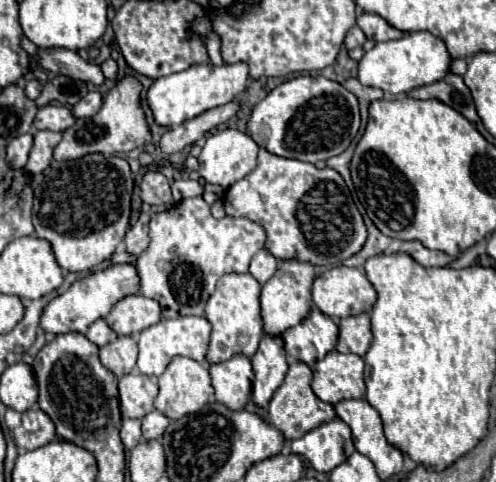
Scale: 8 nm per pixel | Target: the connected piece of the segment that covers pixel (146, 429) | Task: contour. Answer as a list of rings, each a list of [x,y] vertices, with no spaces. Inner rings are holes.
[[[157,410],[149,412],[147,416],[143,416],[143,438],[145,440],[153,440],[159,438],[169,426],[169,418]]]

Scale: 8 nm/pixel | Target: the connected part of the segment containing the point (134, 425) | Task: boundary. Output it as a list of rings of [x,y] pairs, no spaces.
[[[123,420],[123,426],[121,426],[121,440],[123,440],[123,446],[127,450],[131,450],[133,446],[139,444],[141,440],[141,420]]]

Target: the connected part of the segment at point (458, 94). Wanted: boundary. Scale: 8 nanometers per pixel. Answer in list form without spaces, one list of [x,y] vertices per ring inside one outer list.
[[[447,74],[447,76],[445,76],[443,80],[439,80],[439,82],[433,82],[433,84],[421,86],[421,88],[415,88],[415,90],[411,90],[407,96],[419,98],[419,100],[437,98],[437,100],[449,104],[451,108],[455,108],[457,112],[461,112],[467,120],[471,120],[471,122],[475,122],[475,124],[479,122],[479,116],[477,116],[477,110],[475,110],[471,92],[469,92],[469,88],[465,86],[463,78],[457,76],[457,74]]]

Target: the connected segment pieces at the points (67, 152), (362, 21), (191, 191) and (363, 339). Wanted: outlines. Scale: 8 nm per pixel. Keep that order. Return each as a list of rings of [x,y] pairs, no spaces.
[[[125,76],[115,82],[115,86],[107,92],[99,114],[93,118],[79,118],[71,128],[63,132],[63,140],[55,146],[55,160],[75,160],[83,154],[119,154],[131,152],[135,148],[143,148],[151,142],[151,130],[145,120],[145,110],[141,106],[141,82],[135,76]]]
[[[363,12],[357,16],[357,26],[365,32],[367,38],[375,40],[375,42],[385,42],[385,40],[397,40],[397,38],[403,38],[405,32],[393,28],[389,22],[385,22],[381,16],[377,14],[369,14],[369,12]]]
[[[191,178],[175,180],[175,182],[171,184],[171,190],[173,190],[173,198],[175,198],[177,202],[183,200],[183,198],[191,198],[191,196],[201,196],[201,194],[203,194],[201,182],[191,180]]]
[[[359,314],[359,316],[347,316],[339,324],[339,342],[337,350],[339,352],[353,352],[357,356],[365,356],[365,352],[371,346],[371,322],[369,314]]]

